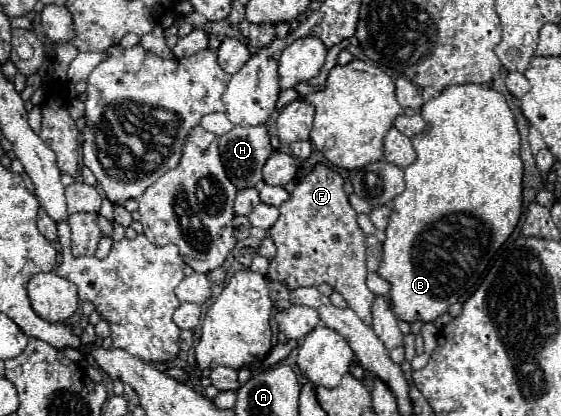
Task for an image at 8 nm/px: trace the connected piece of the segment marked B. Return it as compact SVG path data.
M451 85L439 97L421 107L427 127L411 139L417 159L405 167L405 191L393 199L393 213L383 243L379 277L391 285L391 311L405 323L433 323L449 311L449 305L481 281L489 259L507 241L521 217L521 177L519 133L505 97L485 85Z

